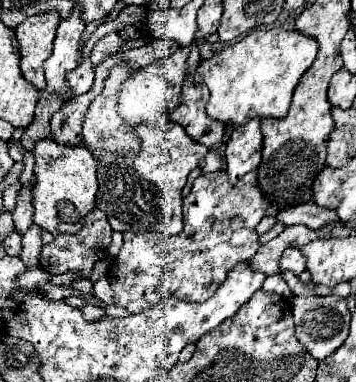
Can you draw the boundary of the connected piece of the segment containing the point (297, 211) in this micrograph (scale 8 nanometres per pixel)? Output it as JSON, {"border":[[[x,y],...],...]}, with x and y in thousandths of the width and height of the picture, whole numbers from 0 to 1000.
{"border":[[[860,529],[860,534],[837,534],[826,545],[803,545],[787,550],[775,576],[787,576],[798,592],[826,592],[826,586],[854,586],[876,602],[899,602],[910,592],[944,586],[955,581],[949,560],[938,560],[938,550],[916,550],[888,539],[882,529]]]}

